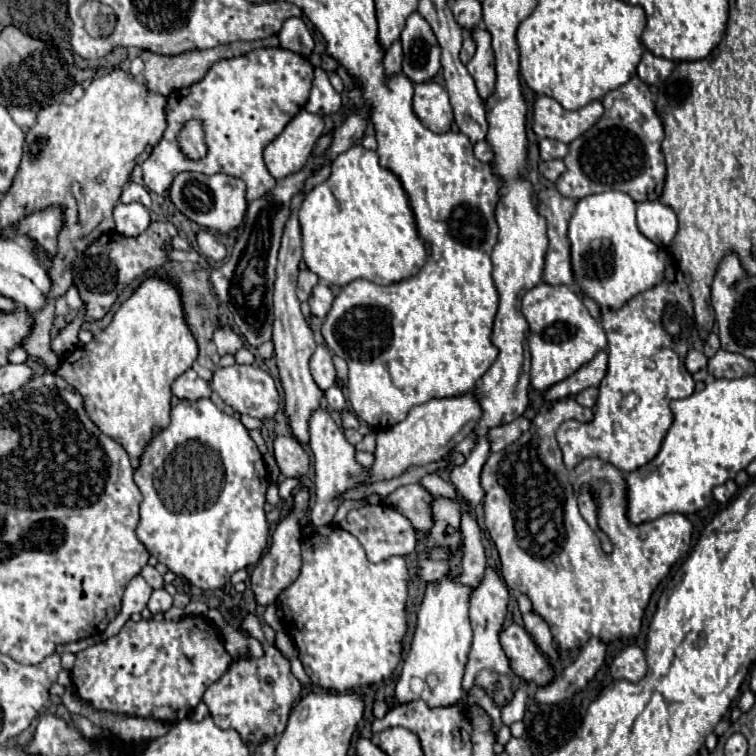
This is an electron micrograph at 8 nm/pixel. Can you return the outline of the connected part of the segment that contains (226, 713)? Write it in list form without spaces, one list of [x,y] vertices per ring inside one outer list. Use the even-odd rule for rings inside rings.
[[[245,614],[239,622],[239,630],[257,638],[261,642],[265,654],[263,654],[263,658],[259,658],[259,662],[255,658],[233,660],[231,666],[227,668],[227,672],[205,690],[203,702],[209,706],[211,718],[215,720],[215,724],[219,728],[237,730],[241,734],[241,738],[245,738],[247,744],[251,742],[257,746],[257,744],[265,742],[267,738],[279,736],[283,732],[283,728],[287,724],[287,712],[293,708],[295,700],[301,696],[301,684],[291,674],[289,660],[273,644],[269,644],[265,640],[261,622],[255,614]]]

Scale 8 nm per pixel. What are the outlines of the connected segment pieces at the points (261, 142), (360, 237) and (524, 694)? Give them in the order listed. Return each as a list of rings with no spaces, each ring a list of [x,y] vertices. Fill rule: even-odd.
[[[257,48],[243,56],[215,62],[203,80],[169,94],[165,106],[165,134],[153,148],[151,156],[141,164],[145,186],[157,194],[163,194],[179,172],[223,172],[245,180],[249,202],[261,198],[275,186],[275,178],[263,162],[263,150],[305,106],[311,82],[311,62],[285,48]],[[189,120],[199,120],[203,124],[209,152],[199,160],[189,160],[179,148],[179,132]]]
[[[361,144],[351,146],[333,160],[329,180],[315,186],[303,200],[299,222],[303,234],[303,260],[309,270],[329,284],[345,286],[357,278],[375,284],[393,284],[413,276],[425,264],[425,244],[417,232],[415,216],[401,180],[379,164],[375,150],[367,150]]]
[[[521,684],[521,687],[515,692],[513,700],[501,710],[501,718],[505,726],[511,726],[513,722],[524,718],[526,711],[526,701],[528,699],[529,684]]]

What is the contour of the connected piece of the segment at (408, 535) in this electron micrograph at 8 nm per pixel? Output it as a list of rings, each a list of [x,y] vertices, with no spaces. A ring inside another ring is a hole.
[[[367,504],[363,508],[355,508],[345,516],[345,520],[339,526],[351,532],[361,542],[371,562],[379,562],[389,556],[407,556],[415,550],[417,540],[415,540],[415,530],[411,528],[411,522],[403,514],[395,512],[385,504],[377,504],[377,506]]]

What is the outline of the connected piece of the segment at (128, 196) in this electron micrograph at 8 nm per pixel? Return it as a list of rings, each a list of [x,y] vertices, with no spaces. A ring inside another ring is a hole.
[[[127,182],[123,188],[123,194],[121,194],[121,202],[125,204],[131,202],[139,202],[145,206],[145,208],[151,208],[152,199],[148,190],[136,183]]]

